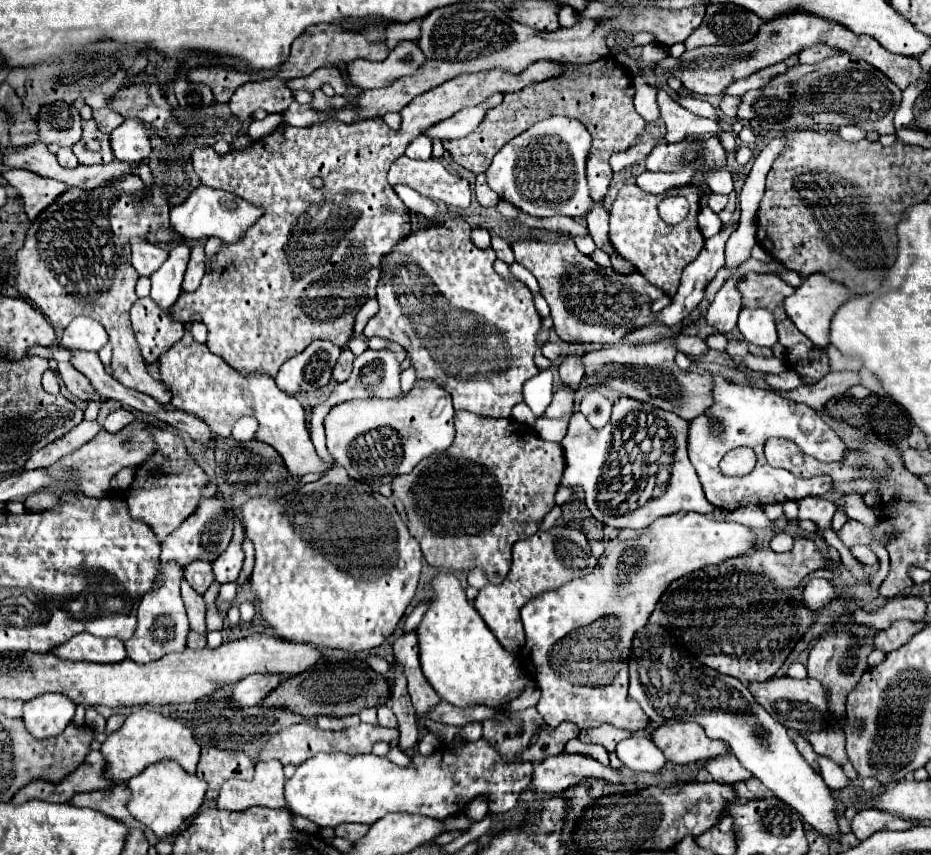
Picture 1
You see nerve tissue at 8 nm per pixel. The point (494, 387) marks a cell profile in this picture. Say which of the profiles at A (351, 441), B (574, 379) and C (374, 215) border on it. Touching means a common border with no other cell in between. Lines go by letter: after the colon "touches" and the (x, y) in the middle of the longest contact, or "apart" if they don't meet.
A: touches (441, 388)
B: apart
C: touches (383, 257)

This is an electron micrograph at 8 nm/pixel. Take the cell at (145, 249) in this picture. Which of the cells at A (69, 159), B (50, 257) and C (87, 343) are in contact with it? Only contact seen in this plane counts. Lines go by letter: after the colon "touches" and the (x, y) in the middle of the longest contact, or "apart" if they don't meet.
A: apart
B: touches (130, 250)
C: apart

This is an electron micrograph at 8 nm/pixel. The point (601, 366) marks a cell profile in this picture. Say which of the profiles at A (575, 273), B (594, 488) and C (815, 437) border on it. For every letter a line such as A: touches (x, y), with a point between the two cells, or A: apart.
A: touches (614, 343)
B: touches (656, 406)
C: touches (712, 400)

